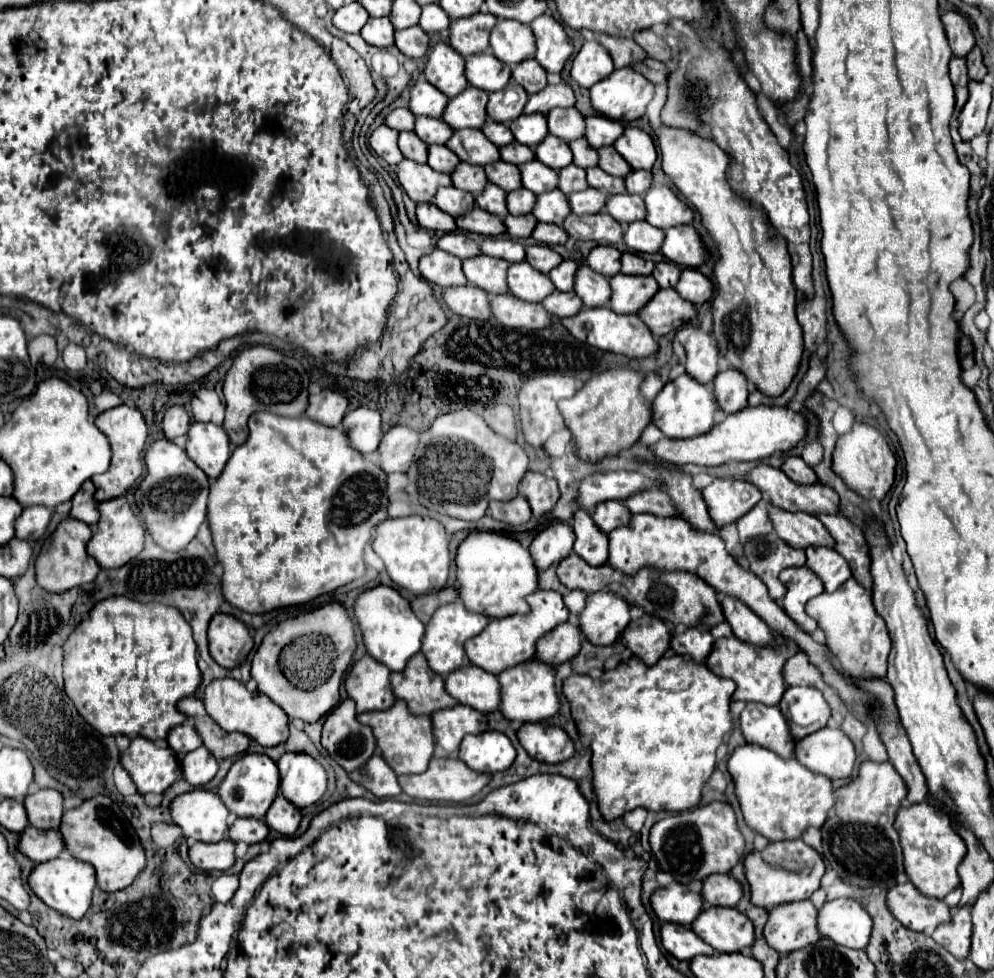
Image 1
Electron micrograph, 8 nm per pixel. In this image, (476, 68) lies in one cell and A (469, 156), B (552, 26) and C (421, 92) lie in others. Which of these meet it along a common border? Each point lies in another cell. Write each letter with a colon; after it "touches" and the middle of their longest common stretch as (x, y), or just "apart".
A: apart
B: apart
C: apart

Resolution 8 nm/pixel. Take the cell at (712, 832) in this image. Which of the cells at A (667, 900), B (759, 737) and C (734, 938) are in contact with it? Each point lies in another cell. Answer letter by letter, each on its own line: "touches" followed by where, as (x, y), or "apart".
A: touches (687, 887)
B: apart
C: apart

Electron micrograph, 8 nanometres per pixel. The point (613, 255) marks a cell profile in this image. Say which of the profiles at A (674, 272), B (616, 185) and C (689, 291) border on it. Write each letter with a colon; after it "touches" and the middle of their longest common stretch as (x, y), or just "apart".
A: apart
B: apart
C: apart

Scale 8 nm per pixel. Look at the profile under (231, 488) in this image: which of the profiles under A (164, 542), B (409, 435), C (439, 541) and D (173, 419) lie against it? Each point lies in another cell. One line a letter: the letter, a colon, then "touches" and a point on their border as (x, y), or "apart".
A: touches (207, 501)
B: touches (380, 467)
C: touches (374, 530)
D: apart

